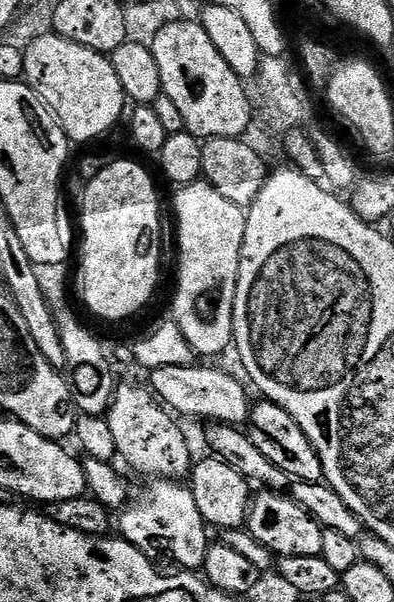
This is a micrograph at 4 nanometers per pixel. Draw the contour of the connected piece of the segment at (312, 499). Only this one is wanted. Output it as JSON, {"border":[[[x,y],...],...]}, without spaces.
{"border":[[[212,424],[211,429],[207,433],[207,437],[211,440],[211,449],[216,453],[216,458],[222,459],[224,462],[230,463],[234,469],[247,478],[248,482],[256,483],[260,481],[263,485],[275,489],[271,491],[287,491],[291,485],[290,500],[296,503],[307,512],[309,516],[314,518],[323,526],[324,530],[332,529],[341,535],[349,535],[349,539],[359,541],[364,536],[365,528],[363,521],[353,513],[345,503],[345,499],[341,499],[341,495],[337,495],[337,491],[326,483],[318,481],[297,481],[288,477],[285,471],[281,471],[281,467],[276,465],[263,454],[262,448],[258,444],[254,445],[249,438],[243,434],[242,428],[234,425]]]}

